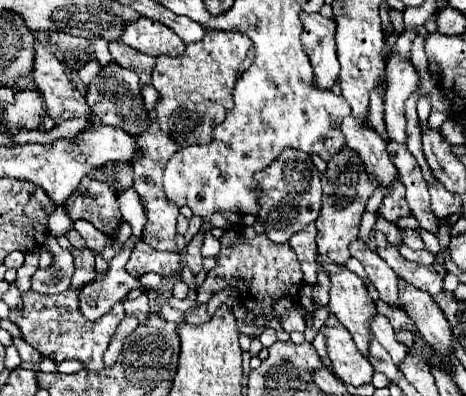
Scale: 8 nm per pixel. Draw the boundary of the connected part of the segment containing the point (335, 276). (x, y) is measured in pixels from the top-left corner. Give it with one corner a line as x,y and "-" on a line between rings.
317,256
317,262
321,264
321,268
325,268
329,280
331,280
329,304
327,304
327,308
329,308
331,314
335,314
335,316
339,318
339,322
351,332
351,336
353,336
353,340
355,340
359,352
367,356
367,352
369,352
369,336
371,336
369,324
371,324
373,316
377,314
377,310
375,310
373,300
371,300
369,294
367,294
367,288
365,288
365,284
363,284
363,280
361,280
357,274
353,274
351,270
347,270
345,266
337,266
337,264
329,262
329,260
321,260
321,256

